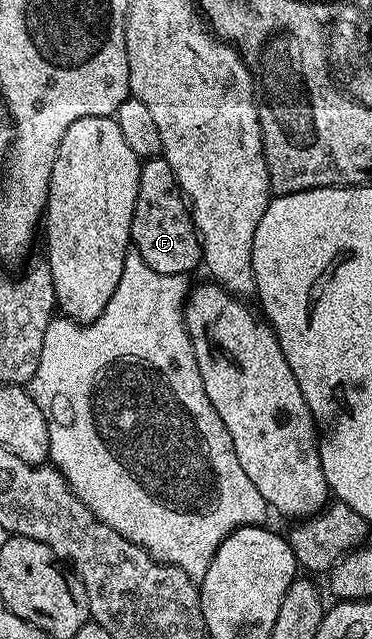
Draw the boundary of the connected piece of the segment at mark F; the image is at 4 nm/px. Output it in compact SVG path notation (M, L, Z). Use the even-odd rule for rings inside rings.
M162 157L145 159L140 165L138 177L138 201L134 205L134 217L132 218L132 241L131 246L154 269L154 273L166 273L167 275L187 276L202 263L200 250L200 237L196 234L196 227L192 223L192 213L185 200L183 191L176 183L174 173L170 165Z

